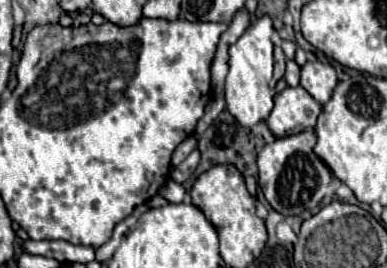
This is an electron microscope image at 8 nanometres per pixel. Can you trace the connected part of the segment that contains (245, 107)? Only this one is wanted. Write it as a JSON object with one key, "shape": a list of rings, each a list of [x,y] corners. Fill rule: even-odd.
{"shape":[[[269,16],[259,18],[253,26],[245,30],[245,34],[229,48],[229,72],[225,78],[225,102],[227,110],[237,118],[237,122],[245,128],[253,128],[255,124],[267,120],[273,110],[273,94],[269,88],[269,80],[273,74],[273,24]]]}

